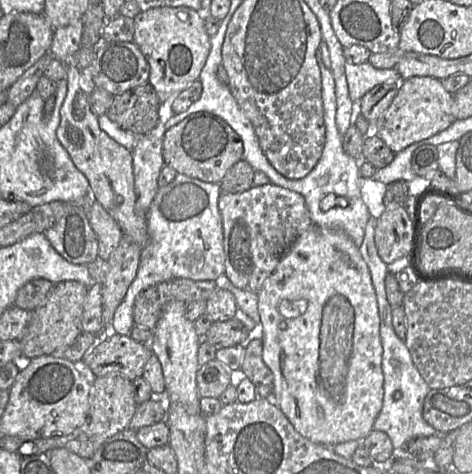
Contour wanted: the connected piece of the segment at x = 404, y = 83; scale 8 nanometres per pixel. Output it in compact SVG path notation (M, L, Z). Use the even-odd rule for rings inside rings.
M414 76L401 80L399 90L388 109L371 123L372 133L377 134L394 153L397 153L415 142L447 129L456 120L453 101L453 94L444 88L442 80L429 76Z

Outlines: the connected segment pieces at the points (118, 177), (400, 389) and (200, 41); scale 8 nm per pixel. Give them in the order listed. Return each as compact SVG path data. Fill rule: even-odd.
M80 47L66 62L67 93L60 109L57 138L72 162L87 178L92 199L99 202L120 226L124 236L140 248L149 243L145 212L136 205L132 152L108 136L99 126L98 116L90 107L90 96L96 88L92 77L93 47Z
M370 217L366 227L364 238L359 247L360 254L367 264L372 284L375 289L378 312L380 317L380 339L383 347L382 371L384 375L384 396L382 409L375 419L373 428L386 433L391 439L395 450L404 449L406 444L414 438L429 437L438 434L422 416L425 397L430 387L420 375L413 363L410 352L395 333L392 325L392 306L389 304L385 290L385 278L389 273L387 264L380 258L375 244L375 226L378 218Z
M154 7L141 10L133 21L133 42L149 64L148 83L155 89L161 104L199 80L211 48L202 11L189 7Z

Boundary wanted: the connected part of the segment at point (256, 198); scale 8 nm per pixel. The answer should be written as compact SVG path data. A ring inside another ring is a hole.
M272 183L242 193L222 193L218 208L224 234L225 276L235 287L256 294L296 239L315 226L304 197Z

